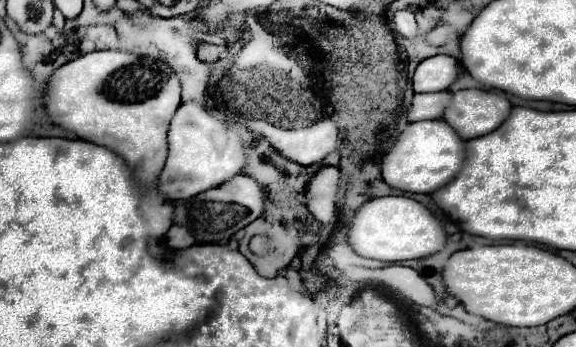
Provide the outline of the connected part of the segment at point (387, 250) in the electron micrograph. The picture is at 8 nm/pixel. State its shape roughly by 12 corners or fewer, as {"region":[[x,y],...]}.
{"region":[[402,195],[364,203],[348,241],[396,263],[440,253],[444,223]]}

